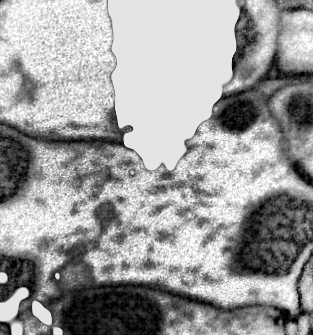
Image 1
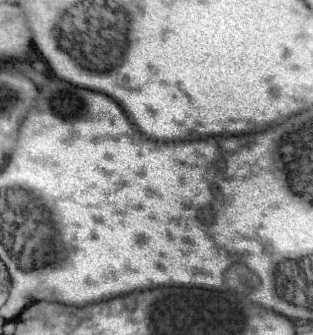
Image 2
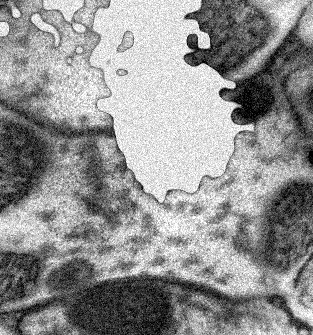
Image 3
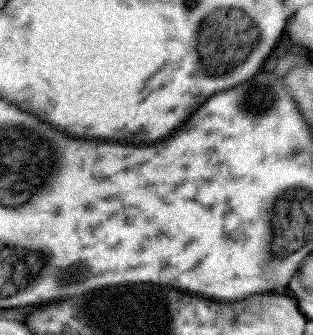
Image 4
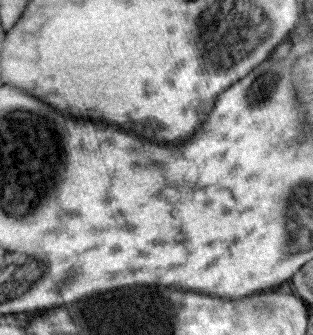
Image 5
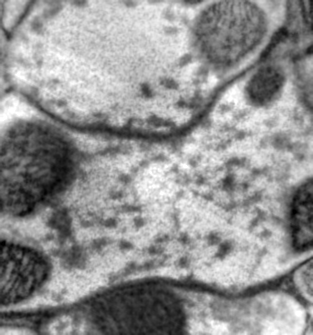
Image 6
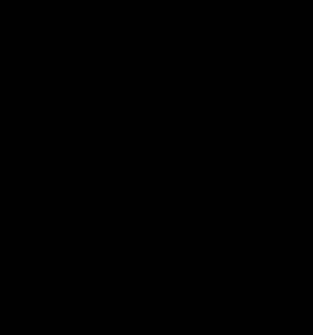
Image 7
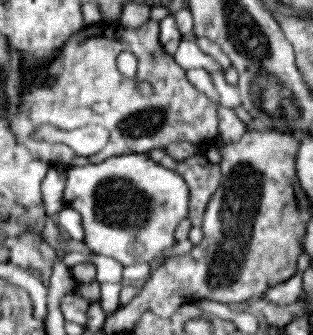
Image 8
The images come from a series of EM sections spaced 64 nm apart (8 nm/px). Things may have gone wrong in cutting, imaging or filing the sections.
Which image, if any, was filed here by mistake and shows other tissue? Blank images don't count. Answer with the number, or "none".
8

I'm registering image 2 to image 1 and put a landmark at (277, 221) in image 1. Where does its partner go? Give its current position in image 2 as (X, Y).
(30, 218)

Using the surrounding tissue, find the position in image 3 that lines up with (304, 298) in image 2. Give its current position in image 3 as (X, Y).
(4, 295)

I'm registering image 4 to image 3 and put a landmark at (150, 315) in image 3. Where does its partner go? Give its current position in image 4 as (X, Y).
(149, 324)

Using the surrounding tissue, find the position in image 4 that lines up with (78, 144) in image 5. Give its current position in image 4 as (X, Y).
(80, 158)

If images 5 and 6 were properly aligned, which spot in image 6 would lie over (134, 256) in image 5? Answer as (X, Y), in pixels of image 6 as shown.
(137, 252)

